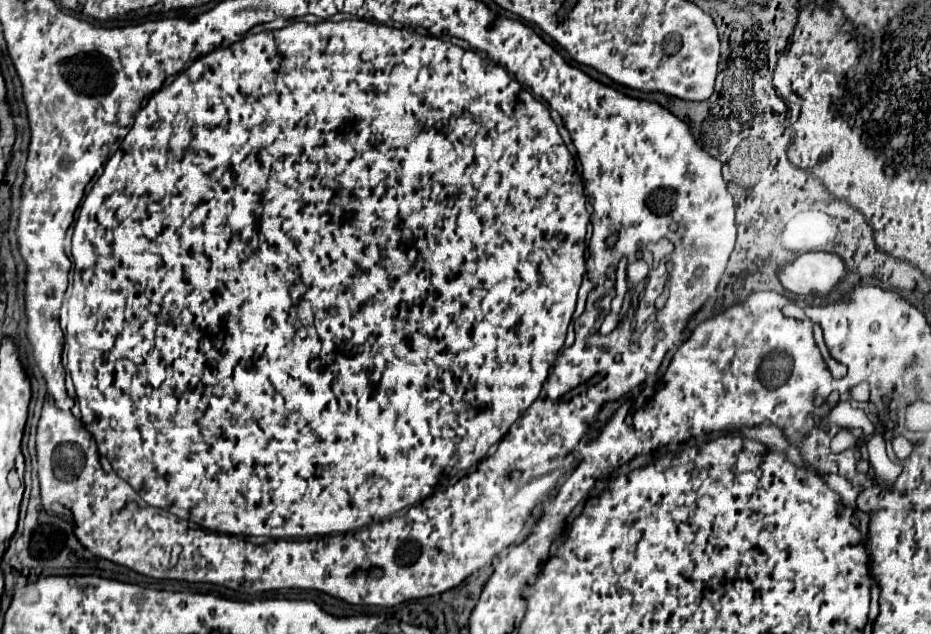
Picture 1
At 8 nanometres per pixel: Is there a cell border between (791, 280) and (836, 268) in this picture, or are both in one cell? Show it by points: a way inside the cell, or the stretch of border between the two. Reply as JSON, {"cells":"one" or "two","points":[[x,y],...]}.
{"cells":"one","points":[[813,280]]}

